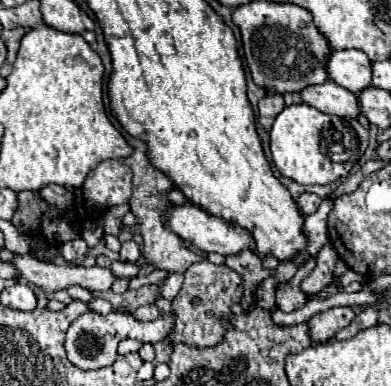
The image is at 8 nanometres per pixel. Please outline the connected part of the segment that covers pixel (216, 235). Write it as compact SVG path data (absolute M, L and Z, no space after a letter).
M173 204L173 206L169 206L165 210L165 226L167 226L167 230L175 232L181 240L189 242L195 250L201 250L201 252L207 252L207 254L217 252L217 254L229 256L229 254L239 254L245 248L253 250L253 238L247 230L243 230L241 226L235 226L231 222L225 222L221 218L209 216L207 212L203 212L197 206L191 206L191 204L183 204L183 206Z

